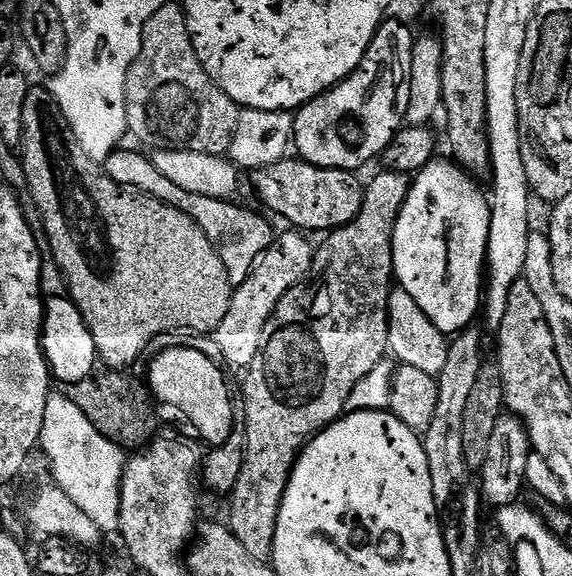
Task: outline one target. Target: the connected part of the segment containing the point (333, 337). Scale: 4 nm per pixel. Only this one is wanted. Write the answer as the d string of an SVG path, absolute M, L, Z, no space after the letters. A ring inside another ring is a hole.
M384 169L378 171L378 175L373 180L368 180L364 184L362 207L359 209L358 215L349 224L329 231L322 238L325 240L321 244L319 242L316 244L313 252L313 264L307 273L307 277L299 285L295 285L289 290L279 301L275 313L269 318L267 325L263 329L263 337L259 341L259 353L255 353L255 361L251 361L251 365L244 372L245 438L243 438L243 444L245 446L245 460L242 463L242 472L239 473L238 480L235 481L231 492L233 500L229 503L227 526L229 530L235 533L235 537L239 537L239 541L246 545L254 545L253 543L271 545L275 541L279 509L289 484L289 474L292 473L293 467L297 463L297 458L301 455L301 451L323 428L330 427L335 420L346 414L345 406L347 405L347 397L351 397L351 389L355 389L355 385L359 385L359 381L363 381L363 377L367 377L367 373L371 373L371 369L375 369L375 365L383 362L389 351L389 292L391 284L395 279L393 273L393 234L395 233L395 225L399 221L399 213L407 201L411 179L410 176L398 171L387 171Z

